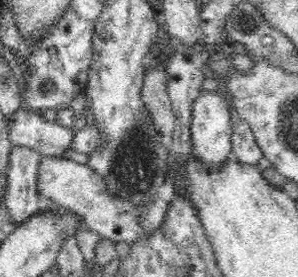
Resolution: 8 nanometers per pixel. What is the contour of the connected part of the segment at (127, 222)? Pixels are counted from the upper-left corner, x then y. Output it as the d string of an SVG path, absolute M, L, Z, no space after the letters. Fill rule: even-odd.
M45 155L39 162L37 177L38 196L43 196L55 205L74 212L84 222L84 226L98 234L101 239L133 245L151 235L139 226L141 213L137 214L137 206L129 201L129 198L115 198L106 189L104 179L98 177L94 169L87 164Z

